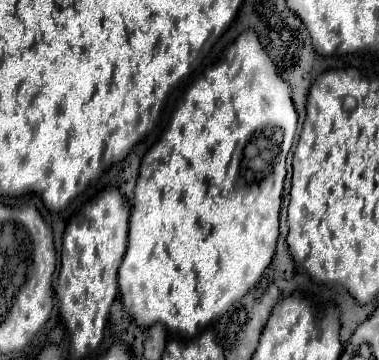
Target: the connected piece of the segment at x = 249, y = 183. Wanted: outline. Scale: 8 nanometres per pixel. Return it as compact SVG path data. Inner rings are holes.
M245 30L239 34L239 38L223 52L223 58L219 64L209 67L191 84L191 88L185 92L183 102L177 106L177 110L171 116L171 122L160 139L147 151L141 160L139 178L133 190L131 198L131 214L129 221L129 246L127 254L123 258L123 264L119 268L119 294L121 302L129 310L131 318L141 328L151 328L153 324L161 324L166 329L175 330L187 338L193 338L201 334L211 320L223 316L237 300L241 300L263 276L265 268L271 264L277 236L279 236L279 210L281 210L281 194L283 194L283 182L285 182L285 158L293 144L297 130L297 112L291 102L291 88L289 84L277 74L275 64L269 60L267 52L261 48L261 42L253 30ZM253 144L257 148L257 154L247 156L243 150L245 146Z

